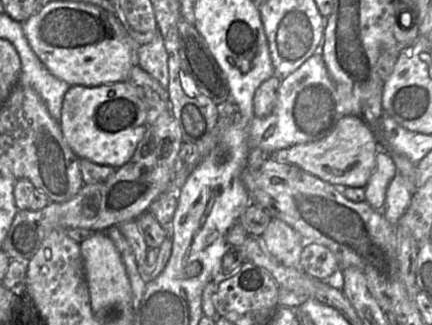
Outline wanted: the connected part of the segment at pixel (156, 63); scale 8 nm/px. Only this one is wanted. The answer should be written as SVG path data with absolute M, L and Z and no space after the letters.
M159 31L149 43L138 48L137 63L142 70L157 80L164 89L168 89L168 55Z

